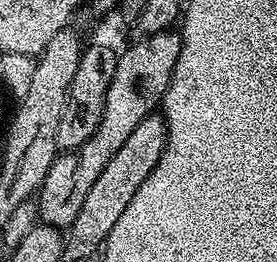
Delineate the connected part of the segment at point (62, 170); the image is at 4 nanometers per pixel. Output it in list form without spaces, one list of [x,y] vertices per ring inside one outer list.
[[[171,30],[144,36],[133,42],[135,44],[131,48],[121,49],[118,52],[116,74],[112,74],[112,86],[108,86],[100,126],[96,126],[92,138],[88,138],[88,142],[84,142],[84,146],[71,148],[55,156],[42,187],[38,189],[36,207],[41,223],[49,224],[50,227],[59,230],[69,228],[72,218],[76,218],[76,214],[80,214],[80,205],[84,203],[84,197],[88,195],[88,190],[92,190],[96,178],[100,178],[104,166],[108,166],[108,158],[112,158],[112,154],[116,154],[116,150],[120,150],[120,146],[124,146],[124,141],[131,136],[132,130],[136,130],[136,126],[140,126],[140,122],[144,122],[146,116],[155,115],[156,109],[161,105],[162,95],[168,90],[170,79],[176,70],[176,58],[180,58],[182,37],[177,31]]]

